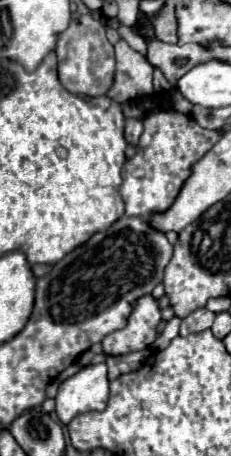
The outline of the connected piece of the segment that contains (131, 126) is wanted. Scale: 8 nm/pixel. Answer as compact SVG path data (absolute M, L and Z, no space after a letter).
M128 118L126 120L126 132L124 132L126 142L132 144L132 146L136 146L138 140L140 140L140 134L142 134L142 122L136 120L136 118Z

